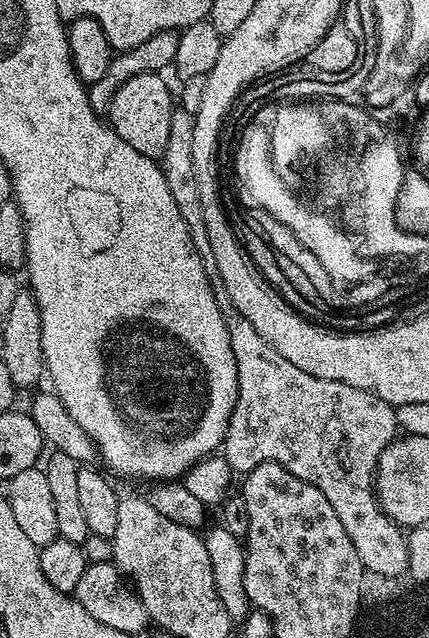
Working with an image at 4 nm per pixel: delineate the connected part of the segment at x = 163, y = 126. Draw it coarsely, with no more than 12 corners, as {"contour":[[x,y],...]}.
{"contour":[[157,72],[113,94],[112,130],[133,150],[162,157],[171,92]]}

